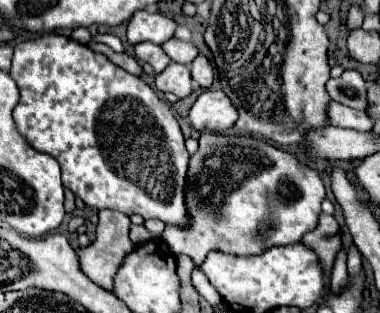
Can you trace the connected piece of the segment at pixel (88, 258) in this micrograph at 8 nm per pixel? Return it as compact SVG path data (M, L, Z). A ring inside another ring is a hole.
M103 209L103 211L99 211L99 225L97 225L95 241L85 249L77 249L83 273L89 275L89 279L93 279L103 289L109 289L109 291L113 289L113 275L117 273L117 267L121 265L123 257L129 251L133 251L133 247L135 247L129 239L129 227L131 227L131 221L127 215L123 215L119 211Z

